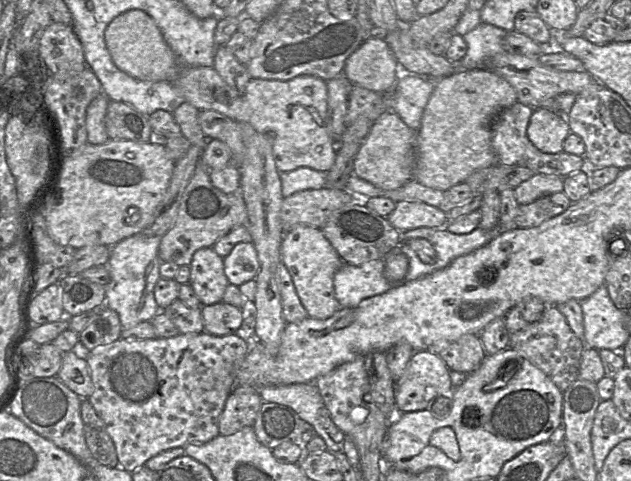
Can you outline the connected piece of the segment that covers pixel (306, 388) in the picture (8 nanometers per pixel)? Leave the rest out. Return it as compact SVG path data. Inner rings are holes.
M315 382L264 386L259 388L259 393L264 402L287 406L303 421L312 425L316 435L325 441L328 451L332 453L342 451L342 443L333 441L318 420L318 412L324 403Z

